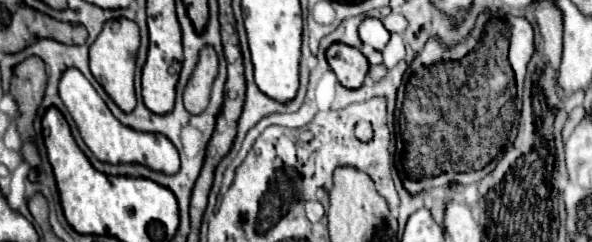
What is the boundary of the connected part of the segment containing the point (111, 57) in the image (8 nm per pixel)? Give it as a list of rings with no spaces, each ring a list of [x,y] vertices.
[[[120,18],[110,20],[90,46],[90,70],[96,82],[104,88],[104,92],[116,102],[120,110],[134,110],[136,96],[134,96],[134,68],[136,68],[136,52],[140,46],[140,32],[132,20]]]

